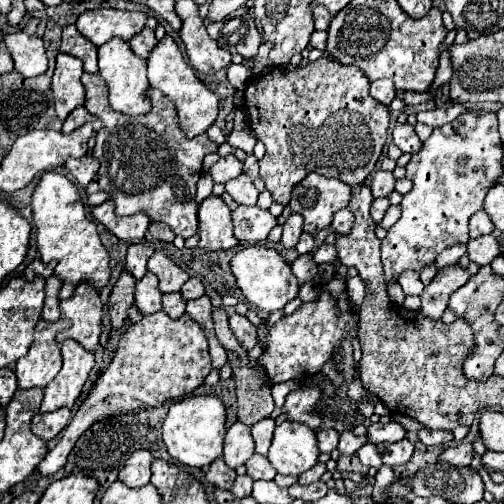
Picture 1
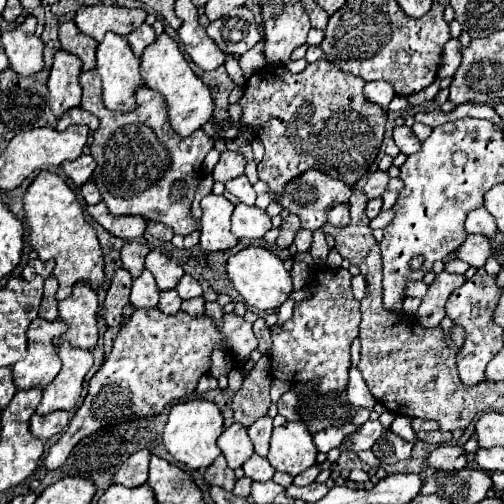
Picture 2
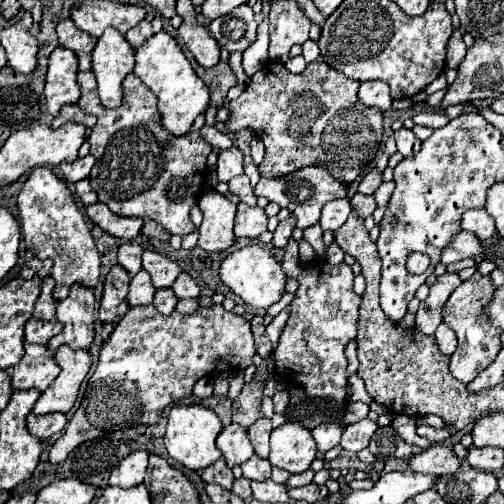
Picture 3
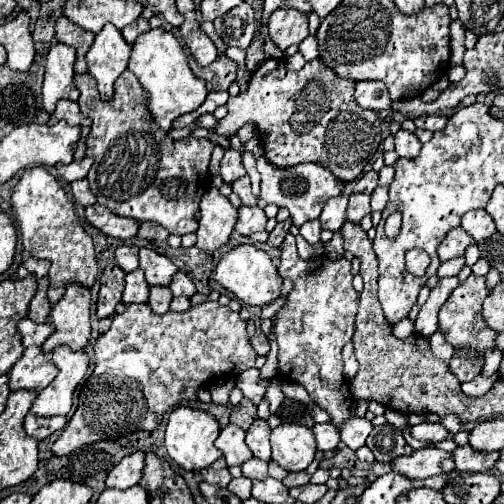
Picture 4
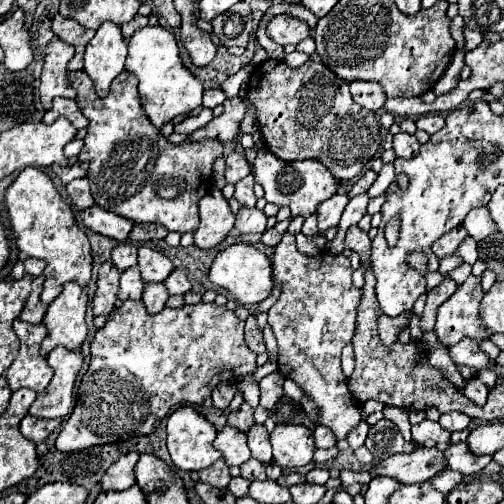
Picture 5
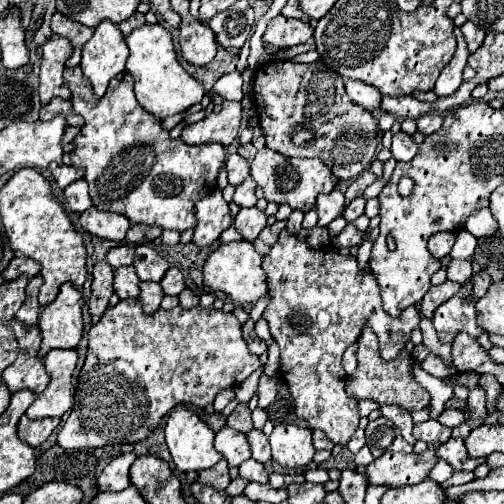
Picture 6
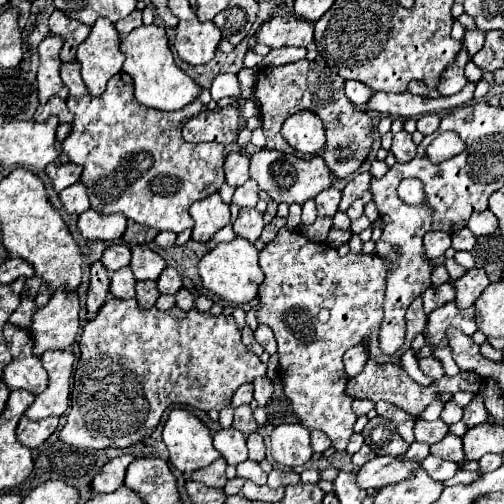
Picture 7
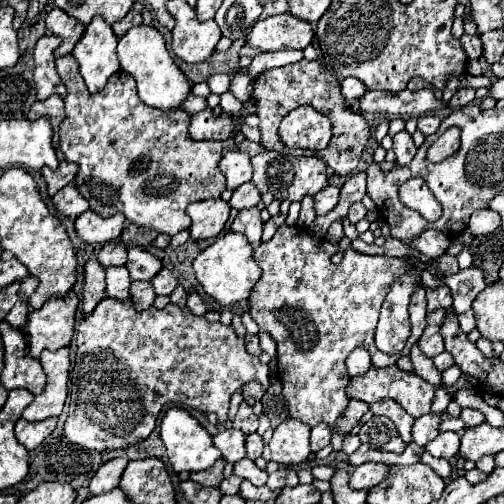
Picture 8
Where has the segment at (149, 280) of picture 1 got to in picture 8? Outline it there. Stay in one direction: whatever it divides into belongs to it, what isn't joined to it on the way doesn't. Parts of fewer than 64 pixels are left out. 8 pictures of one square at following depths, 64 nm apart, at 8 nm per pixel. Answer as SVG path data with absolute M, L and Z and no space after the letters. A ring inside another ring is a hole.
M112 266L106 270L106 296L116 300L128 300L130 294L130 276L124 266Z

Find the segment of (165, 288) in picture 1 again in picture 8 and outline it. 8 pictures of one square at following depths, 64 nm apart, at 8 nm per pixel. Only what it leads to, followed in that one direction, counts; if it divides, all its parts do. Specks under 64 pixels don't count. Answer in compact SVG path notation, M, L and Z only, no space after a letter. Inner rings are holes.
M134 246L128 248L126 268L130 272L130 280L150 280L162 268L162 262L144 248Z

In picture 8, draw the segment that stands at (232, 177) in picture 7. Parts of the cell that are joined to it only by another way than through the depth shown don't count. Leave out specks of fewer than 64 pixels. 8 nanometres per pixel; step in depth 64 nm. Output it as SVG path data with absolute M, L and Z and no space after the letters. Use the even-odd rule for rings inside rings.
M230 150L220 160L220 172L226 176L226 188L234 190L252 178L252 162L248 152Z

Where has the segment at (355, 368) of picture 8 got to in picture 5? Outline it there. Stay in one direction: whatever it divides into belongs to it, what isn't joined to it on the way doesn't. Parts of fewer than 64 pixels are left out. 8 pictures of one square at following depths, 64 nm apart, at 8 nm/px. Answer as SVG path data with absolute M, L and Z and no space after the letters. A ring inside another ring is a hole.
M348 344L342 352L342 370L350 378L352 370L354 370L354 348L352 348L352 344Z

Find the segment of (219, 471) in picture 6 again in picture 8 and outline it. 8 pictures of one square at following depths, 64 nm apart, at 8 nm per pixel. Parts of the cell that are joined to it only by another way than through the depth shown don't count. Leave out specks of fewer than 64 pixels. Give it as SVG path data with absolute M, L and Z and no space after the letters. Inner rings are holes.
M220 458L220 460L216 460L216 464L212 468L190 474L190 480L198 482L200 486L218 486L220 478L224 478L224 464L226 464L226 460Z

